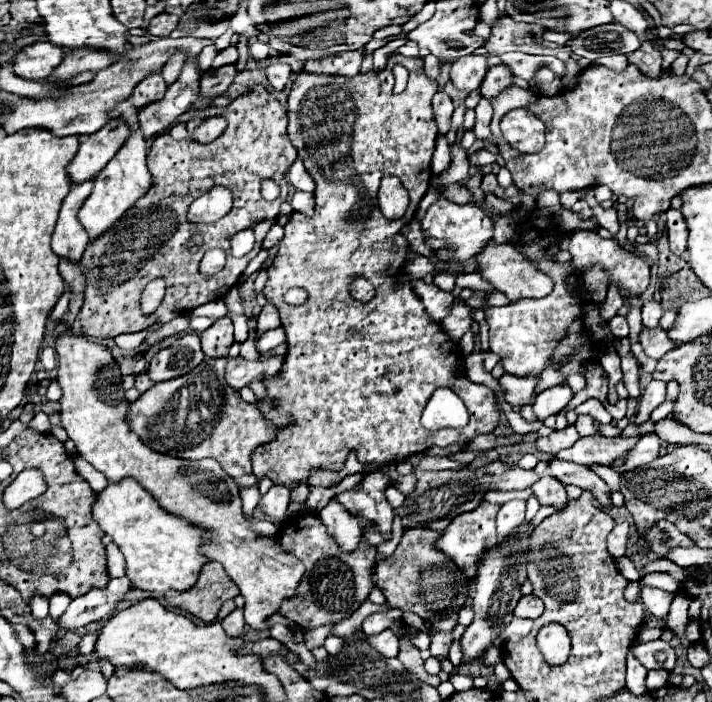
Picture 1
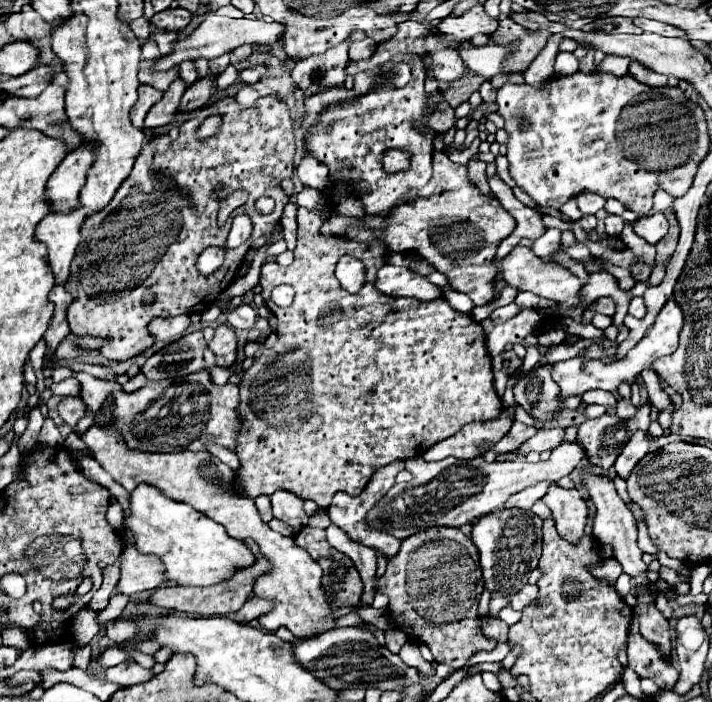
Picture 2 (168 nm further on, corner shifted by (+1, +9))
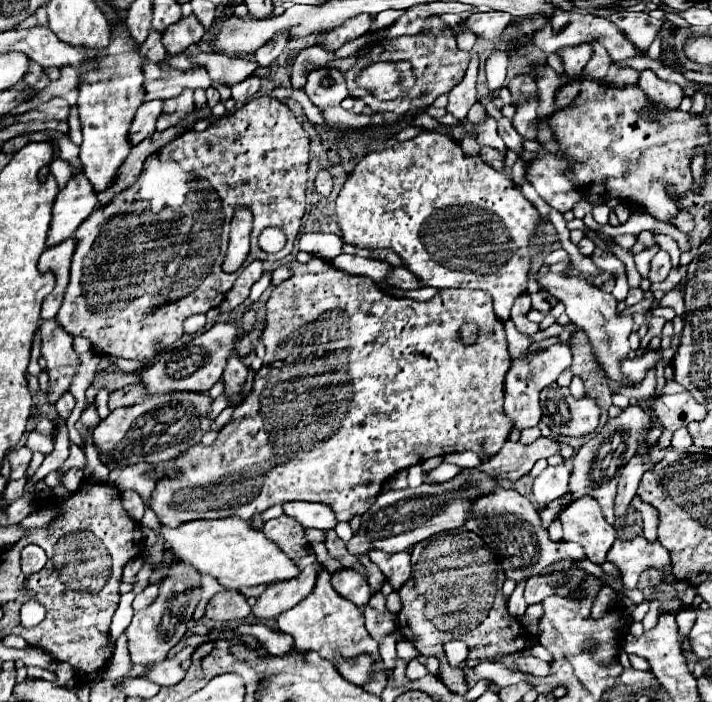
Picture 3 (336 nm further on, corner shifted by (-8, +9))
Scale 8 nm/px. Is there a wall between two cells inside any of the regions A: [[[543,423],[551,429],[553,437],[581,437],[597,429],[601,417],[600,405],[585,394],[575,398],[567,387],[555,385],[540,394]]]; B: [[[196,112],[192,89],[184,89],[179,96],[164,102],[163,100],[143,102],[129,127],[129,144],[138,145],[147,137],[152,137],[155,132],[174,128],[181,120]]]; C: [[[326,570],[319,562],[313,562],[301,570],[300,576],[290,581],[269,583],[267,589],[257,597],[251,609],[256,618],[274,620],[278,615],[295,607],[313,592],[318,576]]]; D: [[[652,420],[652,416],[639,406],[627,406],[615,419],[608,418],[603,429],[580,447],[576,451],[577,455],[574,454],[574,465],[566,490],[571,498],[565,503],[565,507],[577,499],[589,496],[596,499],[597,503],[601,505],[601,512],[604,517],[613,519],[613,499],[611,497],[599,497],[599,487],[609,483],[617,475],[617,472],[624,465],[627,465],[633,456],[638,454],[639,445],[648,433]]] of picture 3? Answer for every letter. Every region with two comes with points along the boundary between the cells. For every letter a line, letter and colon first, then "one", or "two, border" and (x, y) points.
A: one
B: two, border (164, 102), (161, 105), (160, 114), (155, 122), (156, 131)
C: one
D: one

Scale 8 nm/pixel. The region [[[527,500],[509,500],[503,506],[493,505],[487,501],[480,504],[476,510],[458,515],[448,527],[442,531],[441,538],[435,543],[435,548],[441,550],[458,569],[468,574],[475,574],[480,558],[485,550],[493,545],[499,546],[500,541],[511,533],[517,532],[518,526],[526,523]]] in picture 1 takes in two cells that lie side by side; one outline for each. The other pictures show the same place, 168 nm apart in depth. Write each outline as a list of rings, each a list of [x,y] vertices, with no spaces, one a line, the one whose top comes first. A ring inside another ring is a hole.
[[[509,500],[499,507],[496,515],[496,532],[501,541],[511,533],[517,532],[518,526],[526,523],[527,500]]]
[[[484,501],[476,510],[458,515],[442,531],[441,538],[435,543],[435,548],[441,550],[441,553],[444,553],[446,557],[449,557],[458,569],[471,575],[475,574],[480,558],[485,555],[485,550],[490,549],[493,545],[499,546],[500,544],[496,532],[496,515],[499,507]]]

